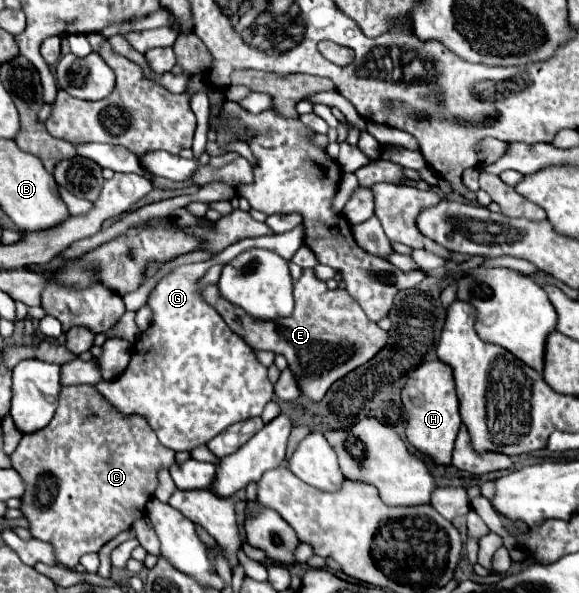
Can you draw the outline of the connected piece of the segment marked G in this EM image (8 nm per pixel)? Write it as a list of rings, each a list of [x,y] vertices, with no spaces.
[[[298,225],[290,233],[244,239],[210,260],[178,265],[166,273],[148,297],[152,323],[138,339],[126,371],[114,381],[100,381],[94,385],[96,391],[118,409],[118,413],[142,415],[160,443],[172,451],[190,451],[208,443],[226,427],[262,415],[264,405],[274,397],[268,371],[256,359],[254,349],[204,301],[198,281],[213,265],[230,263],[252,247],[270,249],[290,261],[302,245],[302,235],[304,227]]]

